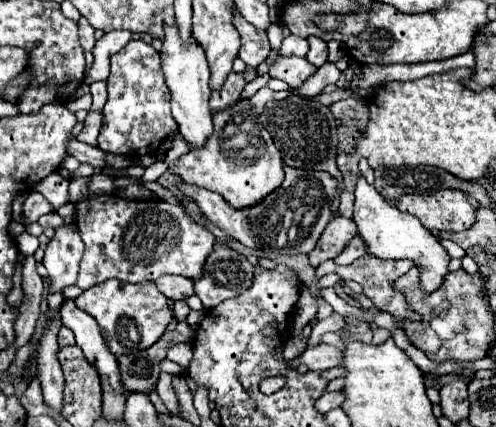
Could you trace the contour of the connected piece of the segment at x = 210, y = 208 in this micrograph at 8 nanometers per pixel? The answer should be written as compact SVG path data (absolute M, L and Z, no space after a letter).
M286 166L286 178L280 184L280 188L276 188L264 200L248 208L232 208L220 194L198 188L194 184L182 184L182 192L186 196L192 196L192 200L198 202L200 210L216 226L220 226L228 236L240 240L244 246L252 250L262 250L270 256L290 256L310 254L316 246L320 234L332 218L330 206L338 194L338 180L328 172L306 174L300 168Z

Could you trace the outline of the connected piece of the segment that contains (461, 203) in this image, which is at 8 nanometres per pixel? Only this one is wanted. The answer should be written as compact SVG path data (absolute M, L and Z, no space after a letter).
M460 190L404 194L396 200L396 206L416 216L428 230L462 232L476 222L476 206L468 200L468 194Z

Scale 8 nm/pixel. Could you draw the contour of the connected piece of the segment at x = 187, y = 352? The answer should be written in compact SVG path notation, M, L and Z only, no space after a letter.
M174 344L172 348L168 348L166 358L180 364L182 368L186 368L192 360L192 344Z

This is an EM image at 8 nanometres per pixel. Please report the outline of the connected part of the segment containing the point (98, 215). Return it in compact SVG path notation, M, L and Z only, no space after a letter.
M94 196L74 202L76 226L84 240L84 258L76 286L82 290L110 278L124 282L156 280L162 274L200 278L204 260L212 252L214 234L190 220L184 208L158 198L128 202L118 196Z

